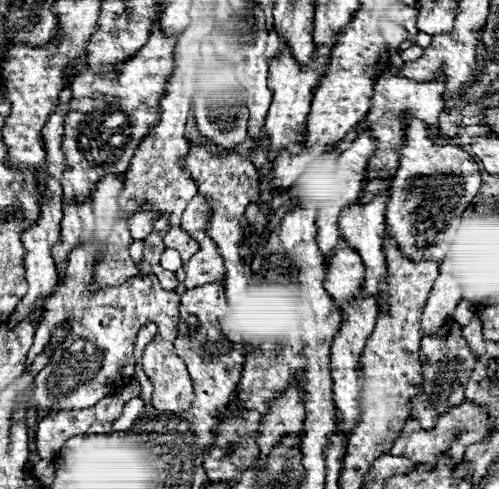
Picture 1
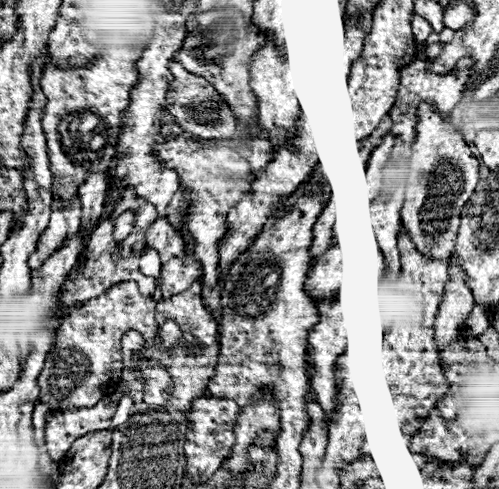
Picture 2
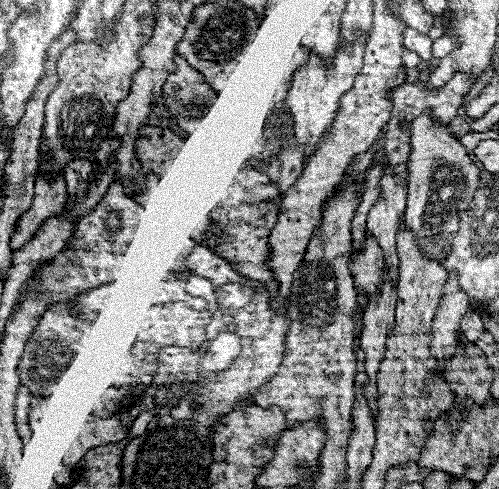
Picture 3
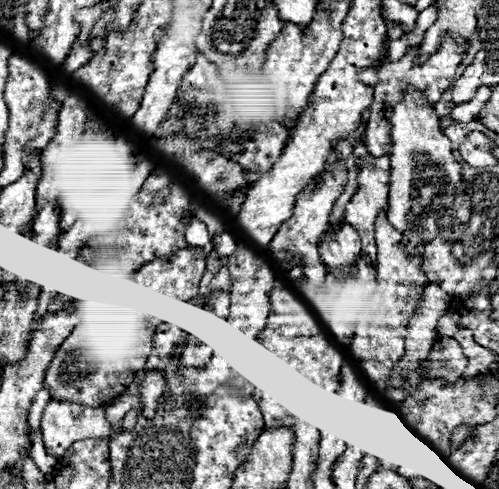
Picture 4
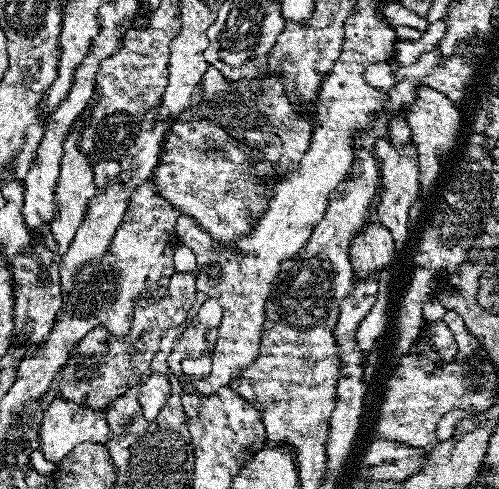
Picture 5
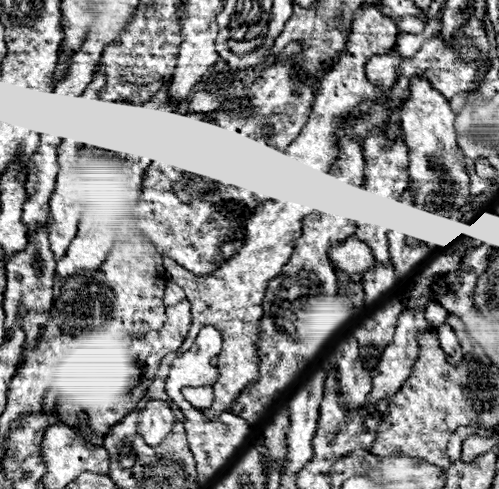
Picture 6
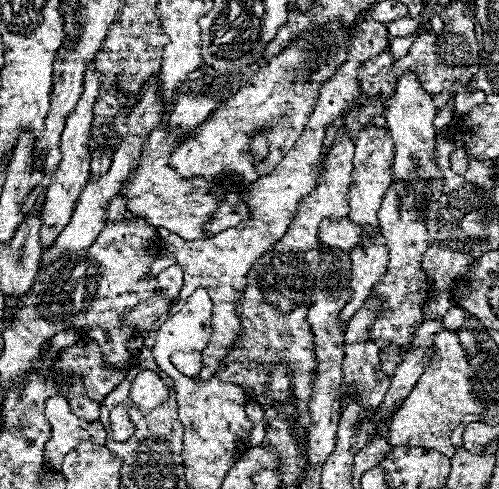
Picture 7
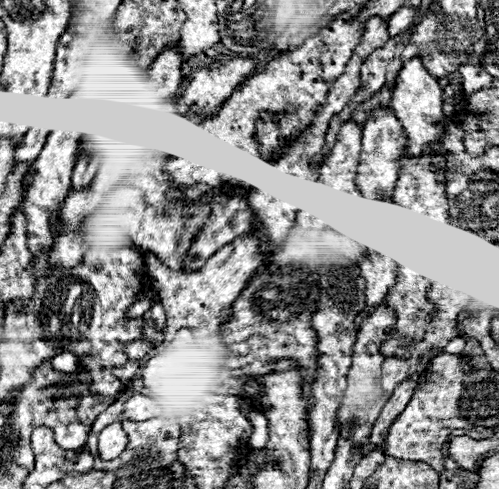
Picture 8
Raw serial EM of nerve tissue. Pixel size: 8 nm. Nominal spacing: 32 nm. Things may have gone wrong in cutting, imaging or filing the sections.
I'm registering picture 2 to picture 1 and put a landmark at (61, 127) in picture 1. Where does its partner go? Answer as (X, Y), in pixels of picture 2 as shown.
(43, 132)

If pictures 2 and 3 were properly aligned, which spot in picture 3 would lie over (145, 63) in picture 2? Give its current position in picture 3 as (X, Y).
(151, 51)

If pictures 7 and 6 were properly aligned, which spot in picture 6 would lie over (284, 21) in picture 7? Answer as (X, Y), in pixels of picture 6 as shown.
(289, 14)

